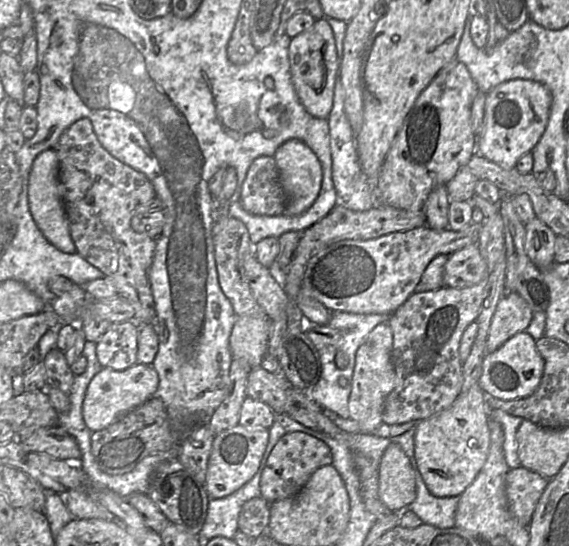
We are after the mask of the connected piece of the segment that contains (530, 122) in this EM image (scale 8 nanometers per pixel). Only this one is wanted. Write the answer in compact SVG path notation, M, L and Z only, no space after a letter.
M513 79L503 82L487 93L484 125L476 141L476 153L504 169L514 169L518 160L541 139L549 118L552 96L540 82Z

